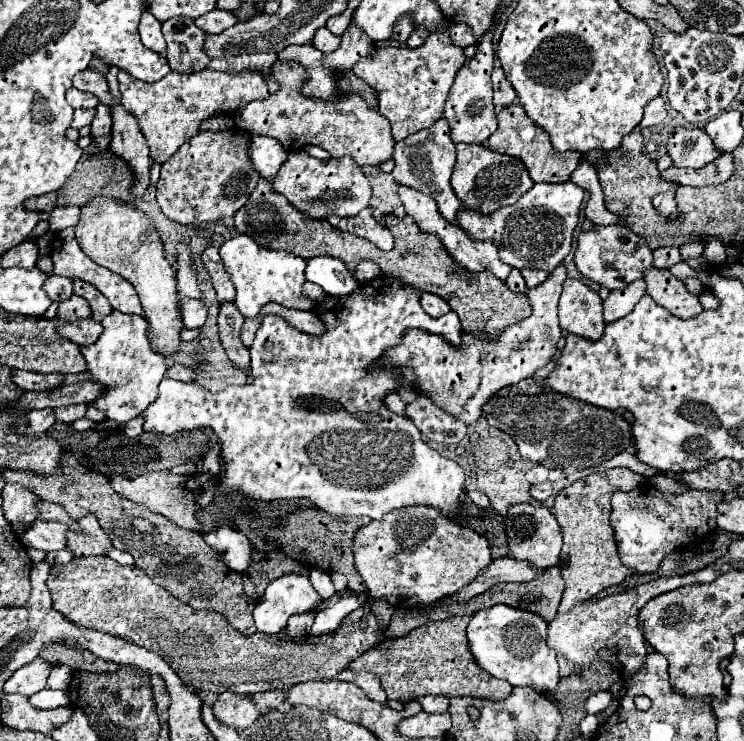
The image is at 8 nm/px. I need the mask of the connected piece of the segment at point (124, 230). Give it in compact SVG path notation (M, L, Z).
M95 197L93 201L85 203L81 207L81 217L79 223L75 227L75 237L79 247L93 257L93 261L101 267L107 267L113 273L119 273L121 277L125 277L127 281L133 283L133 287L139 293L141 305L145 309L145 319L149 323L149 341L153 347L157 347L157 353L161 353L163 357L169 357L177 351L177 345L181 345L179 341L179 333L181 333L181 309L177 303L177 281L175 281L175 269L169 265L169 261L163 255L163 241L155 229L155 225L151 223L151 219L139 211L135 205L125 203L125 201L117 201L111 197Z

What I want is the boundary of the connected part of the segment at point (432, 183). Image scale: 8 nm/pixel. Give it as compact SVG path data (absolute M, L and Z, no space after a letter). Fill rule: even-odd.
M439 119L431 129L415 133L401 143L395 143L393 161L395 161L395 169L391 171L391 175L395 177L395 181L399 185L417 189L417 191L433 197L439 203L441 215L449 223L455 223L455 213L461 207L461 201L455 197L451 183L449 183L449 177L451 177L451 171L455 165L455 143L449 137L449 127L447 127L445 119Z

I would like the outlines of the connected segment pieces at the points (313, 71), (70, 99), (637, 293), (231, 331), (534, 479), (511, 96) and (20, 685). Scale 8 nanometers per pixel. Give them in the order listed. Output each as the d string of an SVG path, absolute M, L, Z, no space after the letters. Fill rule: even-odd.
M351 23L347 27L347 31L343 33L343 41L337 51L321 53L313 45L291 45L281 51L281 59L295 59L295 61L303 63L307 67L307 75L309 75L309 81L303 85L303 93L309 97L321 97L321 99L329 101L333 95L337 95L337 73L349 71L361 57L365 57L373 49L375 49L375 43L371 41L371 37L367 37L367 33L363 33L363 29L357 29L357 25Z
M71 87L65 93L65 97L67 97L67 103L73 109L89 109L89 107L97 107L99 105L99 99L93 93L83 93L83 91L77 91L75 87Z
M635 279L633 283L625 285L623 289L611 291L609 297L603 301L605 321L611 323L611 321L617 321L617 319L629 315L643 295L645 295L645 283L643 283L643 279Z
M225 303L225 305L221 305L217 321L219 321L221 345L227 353L227 357L231 359L233 367L249 373L251 357L249 357L249 351L245 349L245 345L239 339L239 331L241 331L241 325L243 325L245 317L237 311L235 303Z
M533 465L533 467L527 471L527 481L529 481L529 483L545 483L545 481L547 481L547 473L549 473L547 467L543 467L543 465Z
M495 61L495 69L493 69L493 89L495 89L495 97L493 97L493 103L495 103L495 111L499 113L503 107L515 103L517 95L515 95L515 89L511 87L511 83L505 79L505 73L499 65L499 61Z
M37 657L29 665L23 665L23 669L17 669L3 685L3 693L21 693L25 697L31 697L33 693L41 691L47 687L47 677L49 677L51 665Z

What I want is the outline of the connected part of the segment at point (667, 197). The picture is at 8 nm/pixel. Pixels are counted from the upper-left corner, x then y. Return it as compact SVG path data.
M669 190L664 193L660 193L653 197L653 205L659 213L667 215L667 217L677 217L678 209L676 208L675 190Z

